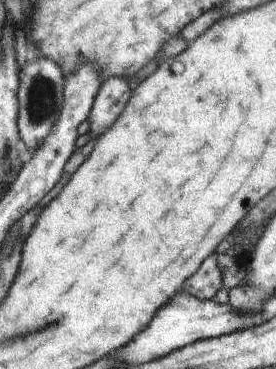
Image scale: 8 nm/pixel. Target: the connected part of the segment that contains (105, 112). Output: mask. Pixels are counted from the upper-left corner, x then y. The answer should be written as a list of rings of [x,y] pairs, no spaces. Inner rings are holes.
[[[110,77],[101,83],[90,115],[87,118],[90,123],[89,134],[92,138],[99,138],[106,129],[114,125],[114,121],[120,117],[124,107],[131,96],[130,85],[127,79]]]

